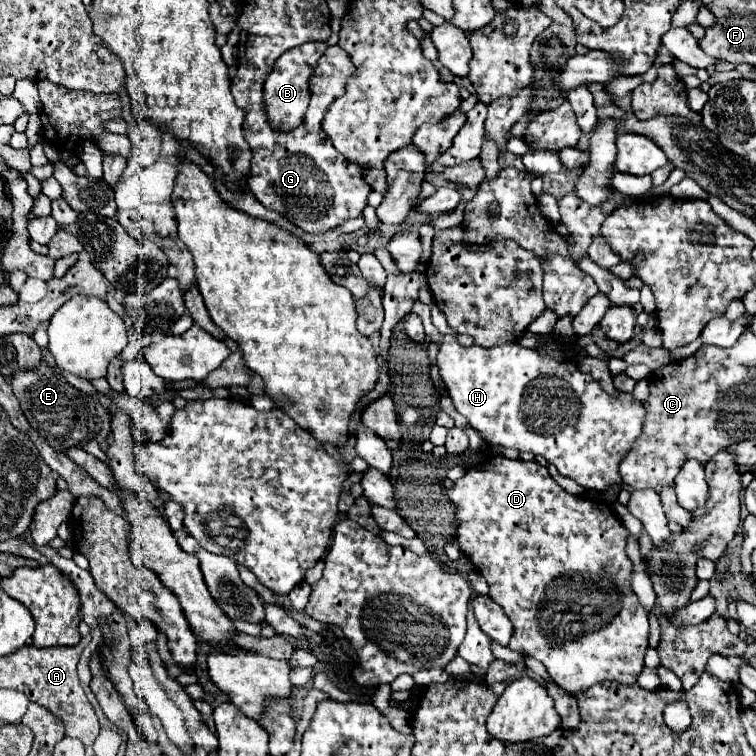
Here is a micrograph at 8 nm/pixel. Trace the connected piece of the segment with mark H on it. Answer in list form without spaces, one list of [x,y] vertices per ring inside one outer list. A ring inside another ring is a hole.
[[[431,304],[431,312],[433,324],[443,335],[441,350],[437,354],[437,366],[443,384],[453,398],[455,408],[489,446],[507,446],[541,454],[547,458],[547,462],[555,464],[563,476],[573,478],[585,490],[607,492],[615,484],[621,490],[623,482],[619,476],[619,462],[625,458],[643,430],[643,404],[639,404],[631,394],[607,394],[591,374],[579,372],[575,362],[559,362],[557,358],[549,358],[537,350],[523,348],[517,342],[495,348],[465,348],[457,342],[456,332],[449,328],[446,317],[441,310],[437,310],[435,304]]]

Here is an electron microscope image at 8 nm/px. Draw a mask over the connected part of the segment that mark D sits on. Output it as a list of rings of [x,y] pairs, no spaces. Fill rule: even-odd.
[[[491,456],[477,470],[471,468],[453,488],[445,490],[455,506],[455,540],[489,584],[489,598],[501,604],[513,624],[509,648],[537,658],[553,682],[569,694],[603,680],[635,684],[647,652],[647,612],[631,590],[633,564],[625,556],[627,532],[611,504],[565,492],[537,462]]]

